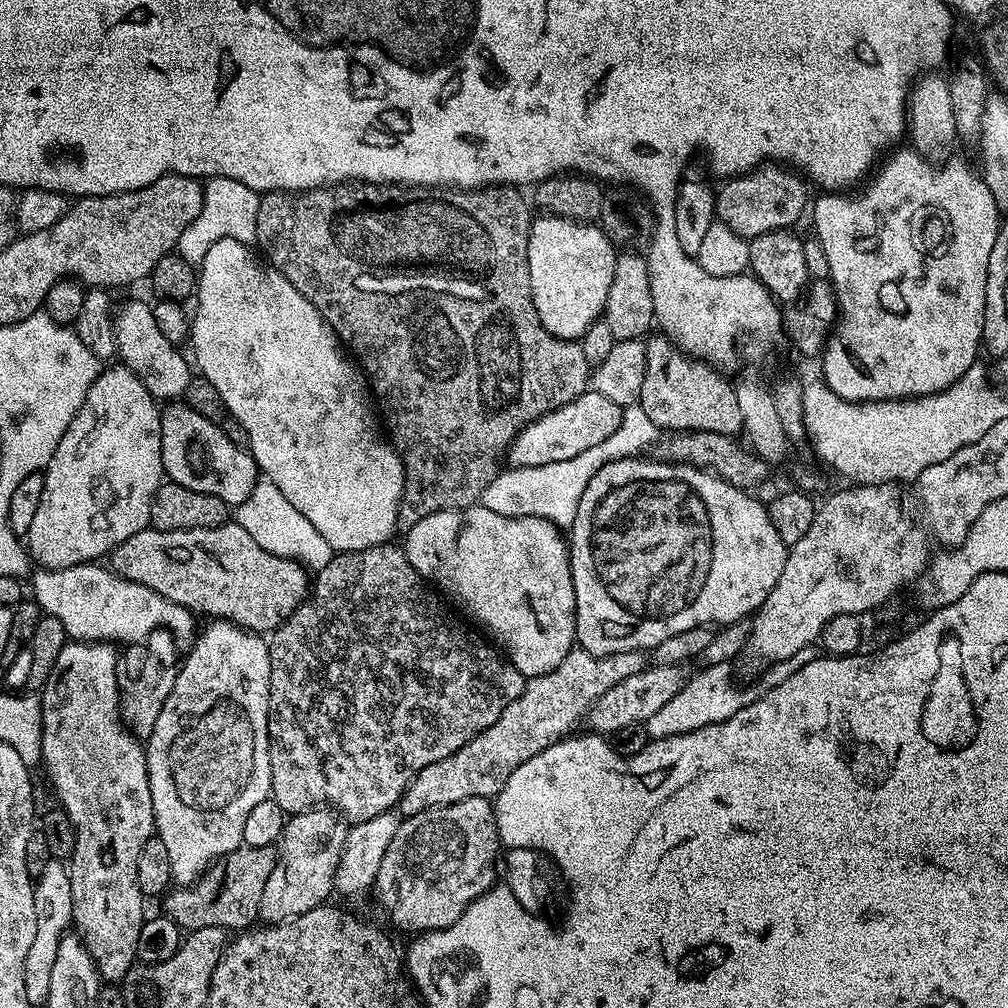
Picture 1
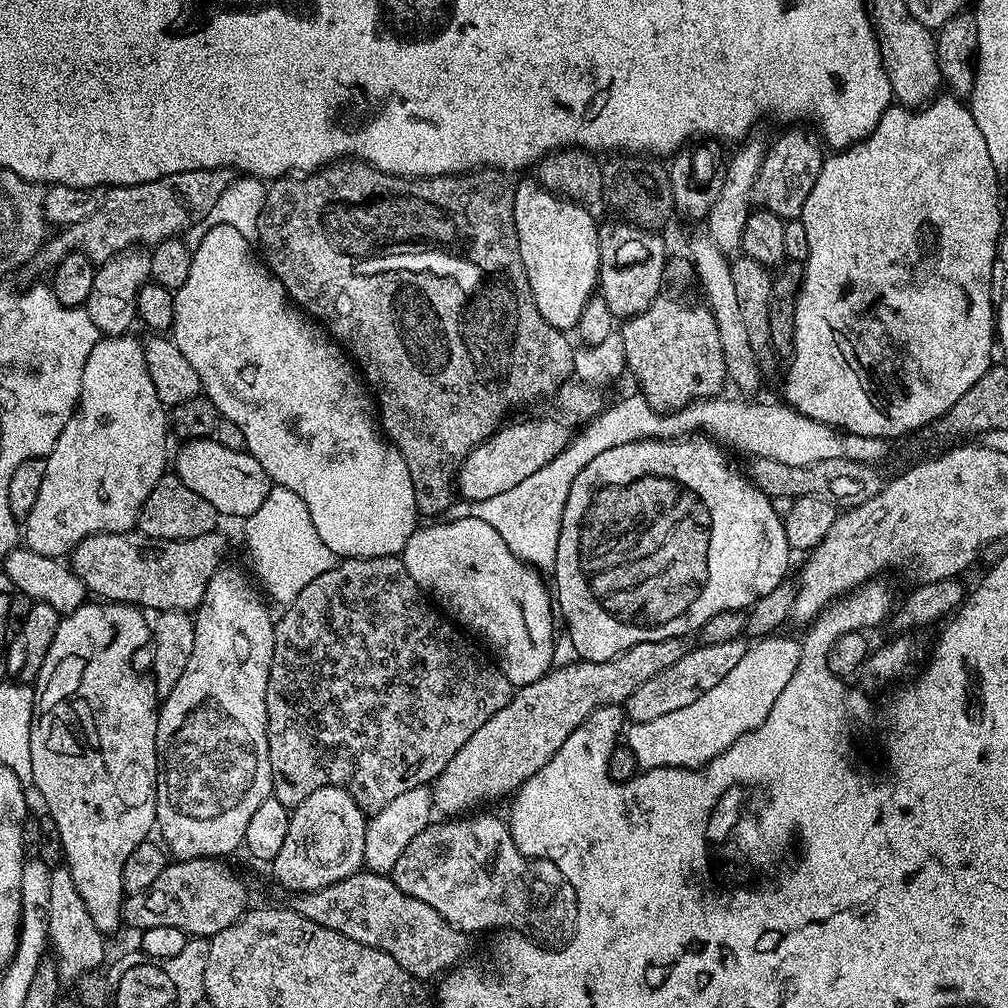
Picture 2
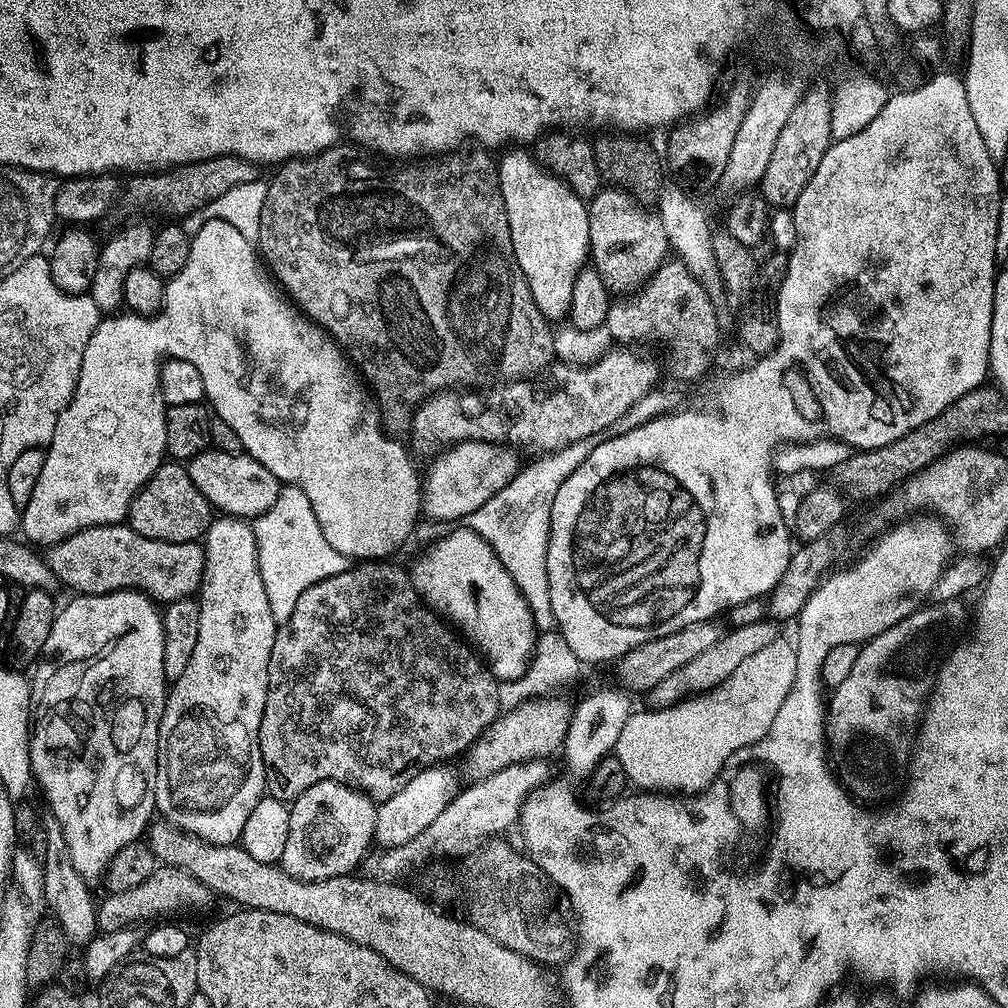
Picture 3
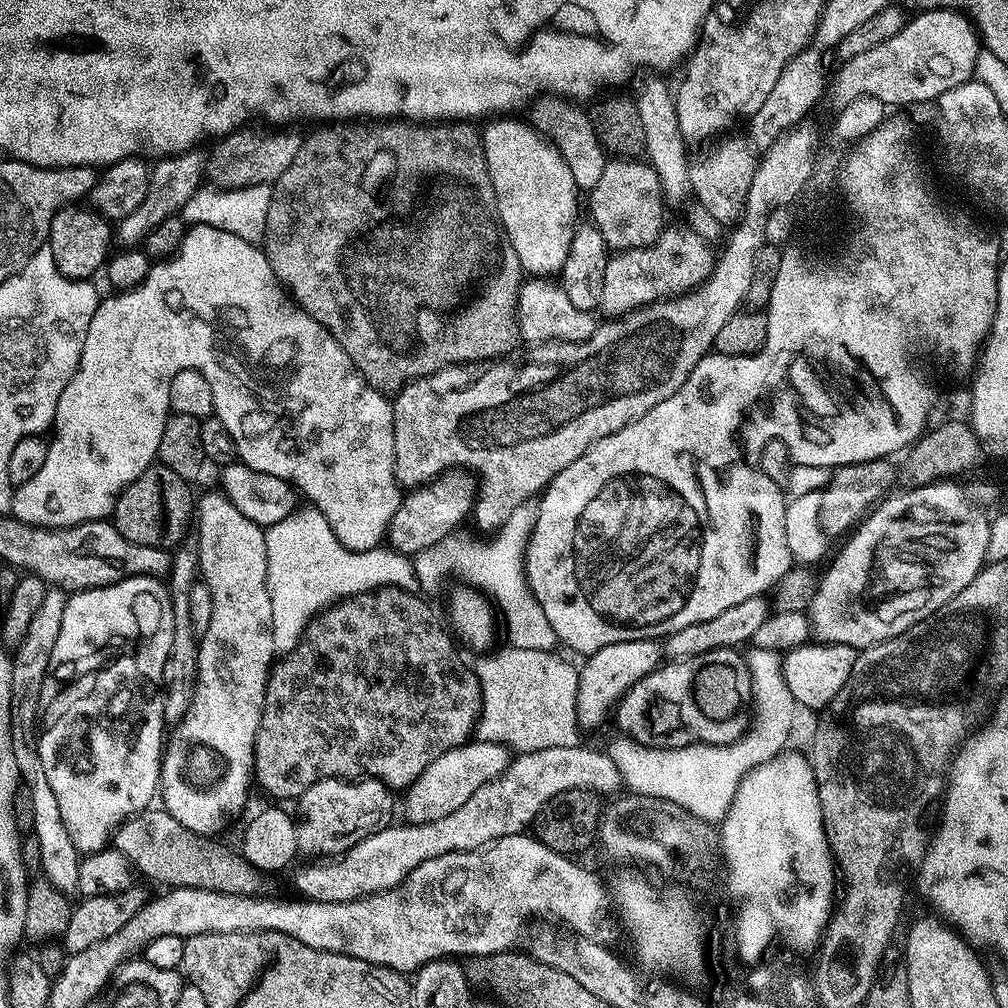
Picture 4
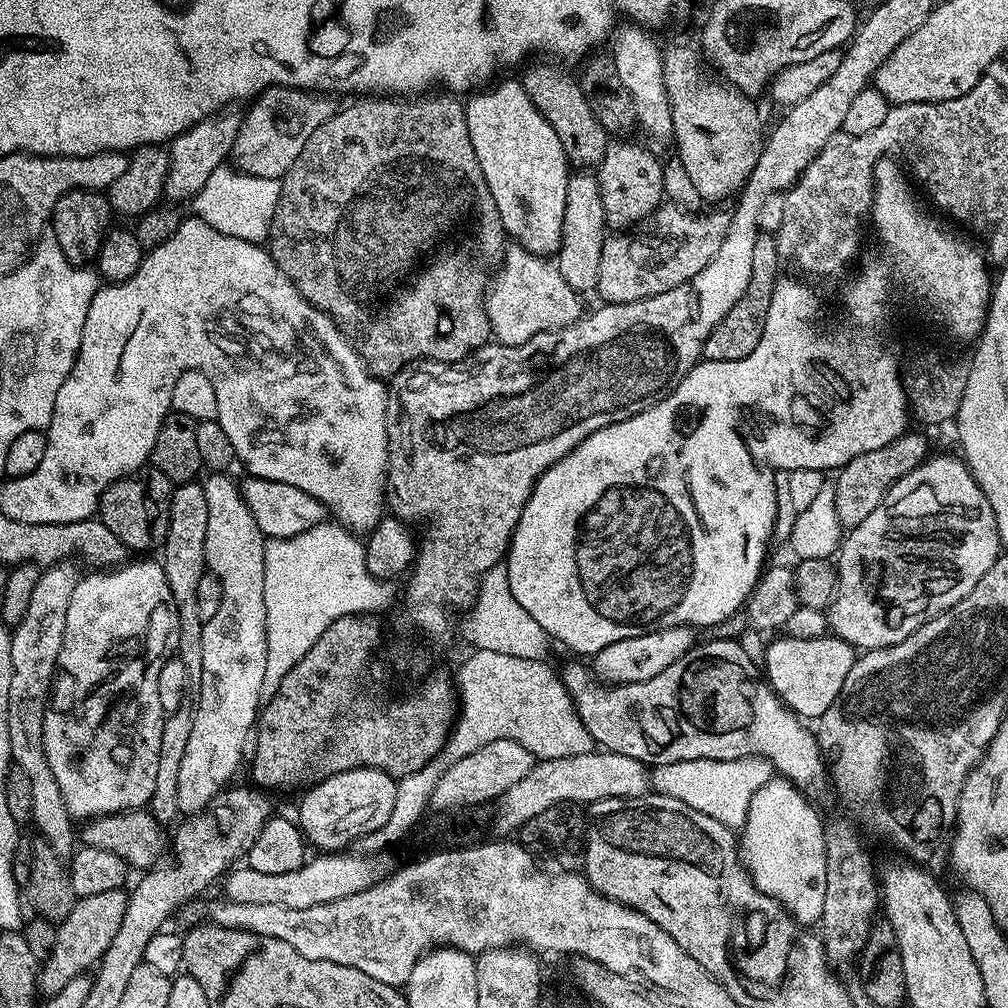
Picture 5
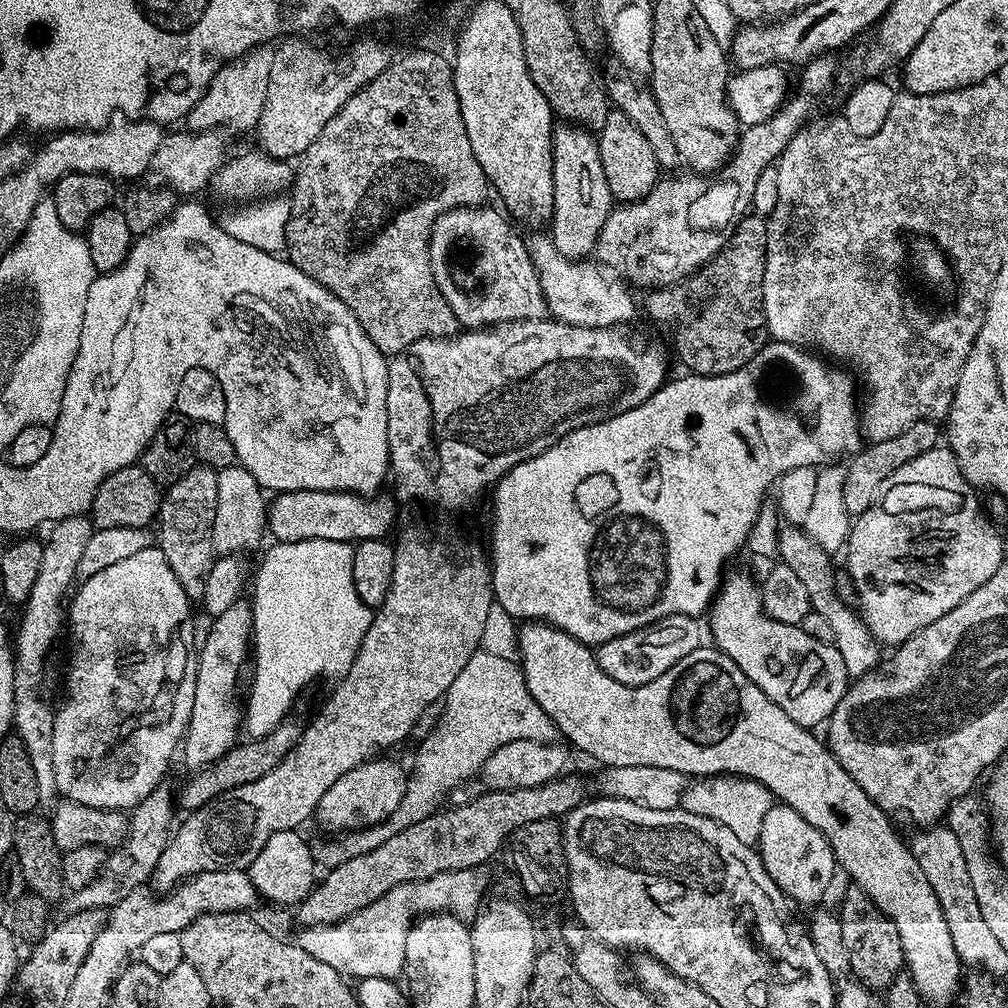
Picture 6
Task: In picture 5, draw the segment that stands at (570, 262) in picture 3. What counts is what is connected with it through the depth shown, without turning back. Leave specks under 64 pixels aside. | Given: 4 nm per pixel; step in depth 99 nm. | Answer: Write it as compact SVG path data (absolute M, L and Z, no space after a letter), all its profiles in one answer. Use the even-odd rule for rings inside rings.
M516 79L495 84L487 90L477 91L471 97L473 100L464 104L470 142L474 142L478 166L482 166L482 174L486 178L486 186L490 186L490 194L494 194L494 206L498 206L505 233L526 251L548 258L559 252L562 242L570 161L562 150L562 142L558 142L558 134L554 134L550 127L550 122L546 122L534 102L530 102L530 94L524 89L523 83Z

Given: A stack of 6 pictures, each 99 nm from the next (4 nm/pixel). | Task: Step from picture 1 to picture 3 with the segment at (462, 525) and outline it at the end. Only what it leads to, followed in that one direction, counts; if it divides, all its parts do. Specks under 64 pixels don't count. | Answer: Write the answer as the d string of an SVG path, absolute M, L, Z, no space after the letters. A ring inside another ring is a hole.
M462 528L438 541L410 568L410 575L421 600L479 653L497 681L511 682L523 675L536 647L538 630L518 586L483 539Z

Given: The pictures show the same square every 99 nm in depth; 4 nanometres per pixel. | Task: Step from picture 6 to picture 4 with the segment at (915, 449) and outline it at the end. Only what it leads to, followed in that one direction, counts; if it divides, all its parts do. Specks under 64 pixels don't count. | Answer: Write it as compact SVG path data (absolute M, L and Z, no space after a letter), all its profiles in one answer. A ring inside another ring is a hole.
M888 458L867 460L857 464L842 464L833 471L828 484L818 492L818 526L826 537L843 537L849 533L865 513L892 490L892 484L894 486L898 480L898 468L892 462Z

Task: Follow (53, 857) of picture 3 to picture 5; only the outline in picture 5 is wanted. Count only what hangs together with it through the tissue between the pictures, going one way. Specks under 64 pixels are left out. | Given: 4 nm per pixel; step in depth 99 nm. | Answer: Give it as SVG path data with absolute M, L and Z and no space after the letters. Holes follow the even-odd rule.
M75 563L52 564L43 569L34 585L34 594L30 598L30 610L22 622L11 629L12 645L10 646L10 694L8 695L8 729L10 730L10 754L12 764L26 770L30 777L30 791L34 810L31 823L48 845L62 858L71 857L78 836L72 827L74 821L66 810L66 798L58 790L54 770L46 762L44 745L44 715L48 709L54 677L58 671L56 659L62 650L62 638L66 634L66 610L70 607L70 594L79 582L81 573L76 572Z

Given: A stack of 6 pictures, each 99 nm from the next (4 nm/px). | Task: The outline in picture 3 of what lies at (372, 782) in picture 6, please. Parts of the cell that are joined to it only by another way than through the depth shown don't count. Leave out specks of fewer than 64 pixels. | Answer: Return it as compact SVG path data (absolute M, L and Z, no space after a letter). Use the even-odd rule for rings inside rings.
M327 780L310 786L310 790L291 801L288 809L290 834L280 867L299 880L329 880L352 874L376 839L377 807L371 796L349 784Z

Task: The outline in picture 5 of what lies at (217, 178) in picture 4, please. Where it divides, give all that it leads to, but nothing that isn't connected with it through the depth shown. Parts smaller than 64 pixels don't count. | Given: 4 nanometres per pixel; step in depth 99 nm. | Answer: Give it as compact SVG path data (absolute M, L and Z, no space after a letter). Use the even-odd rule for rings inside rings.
M273 86L261 92L251 101L252 109L243 113L240 133L232 146L231 163L247 176L280 180L294 166L294 158L302 154L310 134L338 111L338 104L332 100L335 99L331 95L317 95L302 88Z

